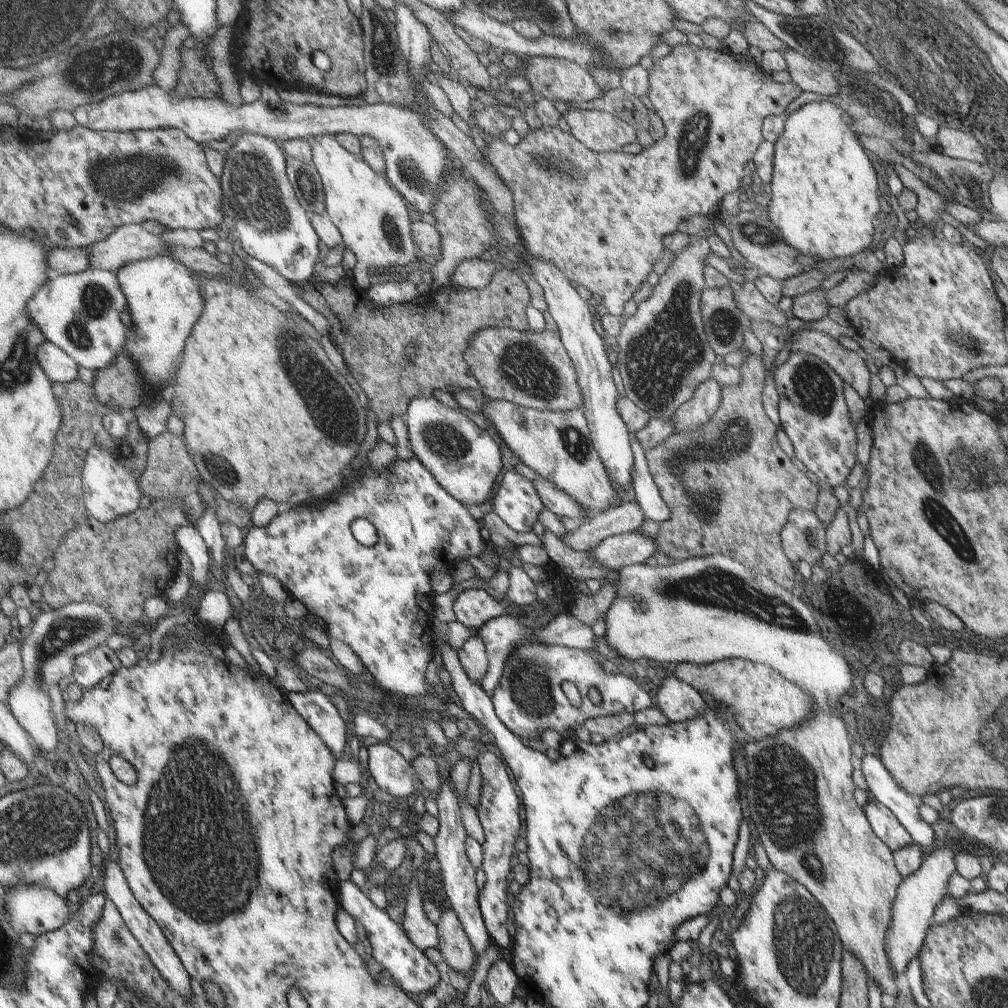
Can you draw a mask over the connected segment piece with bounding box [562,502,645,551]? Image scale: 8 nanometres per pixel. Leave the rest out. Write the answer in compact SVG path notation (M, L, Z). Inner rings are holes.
M636 502L610 505L605 511L598 510L590 518L580 523L578 530L569 532L566 537L563 537L562 543L576 551L592 551L604 538L635 532L642 526L644 520L643 513Z

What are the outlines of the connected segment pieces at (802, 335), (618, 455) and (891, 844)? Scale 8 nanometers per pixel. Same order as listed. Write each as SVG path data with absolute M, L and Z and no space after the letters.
M804 329L792 337L792 351L810 353L824 360L832 370L865 400L870 397L870 372L859 354L845 349L829 335Z
M529 253L521 258L522 261L528 263L534 279L543 289L547 312L558 322L564 349L567 350L568 357L571 358L571 362L575 366L575 376L583 396L580 410L587 421L591 448L596 450L603 463L611 486L628 490L632 483L635 464L629 440L630 434L616 410L618 390L614 386L612 366L608 362L604 342L594 328L594 318L592 318L589 308L591 303L582 300L580 294L572 288L570 280L555 265L534 259Z
M873 798L865 807L865 812L868 821L871 822L871 828L892 852L900 851L913 844L914 840L909 830L886 805Z

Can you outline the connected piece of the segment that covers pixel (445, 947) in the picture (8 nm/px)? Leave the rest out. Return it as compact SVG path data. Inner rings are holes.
M454 908L444 910L437 925L439 950L447 966L466 974L474 964L474 951Z

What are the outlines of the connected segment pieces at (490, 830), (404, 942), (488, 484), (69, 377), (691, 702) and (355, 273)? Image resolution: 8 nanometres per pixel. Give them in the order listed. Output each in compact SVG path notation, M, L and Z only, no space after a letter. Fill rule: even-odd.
M480 749L477 756L480 772L483 778L480 790L480 804L476 808L478 819L484 829L486 840L482 844L483 858L481 869L486 873L486 885L479 890L479 908L490 936L502 948L508 950L513 944L512 928L508 928L508 904L506 904L506 888L508 888L508 874L510 874L510 858L514 854L514 840L520 834L520 800L508 776L506 764L498 756Z
M344 881L341 897L342 907L360 922L363 933L367 933L367 940L372 946L372 959L392 975L393 984L403 992L408 992L408 995L424 994L440 984L439 968L432 964L423 950L412 942L403 926L397 924L383 909L370 901L364 889L360 889L350 881Z
M434 397L414 398L407 406L404 419L416 458L424 460L424 464L460 496L460 501L477 508L475 506L488 500L494 480L502 470L502 458L496 440L486 430L478 428L466 414L441 404Z
M54 342L39 349L39 358L55 382L72 382L80 378L80 364Z
M676 675L663 680L656 698L658 709L670 723L686 723L707 706L700 693Z
M321 135L311 140L313 144L313 160L322 176L327 199L327 213L333 222L341 229L345 244L356 254L357 264L352 269L352 276L357 286L362 290L370 288L369 271L372 266L380 268L382 272L392 274L410 273L408 262L414 262L413 238L410 238L410 214L402 196L384 180L376 170L368 165L362 157L353 155L350 149L336 135Z

